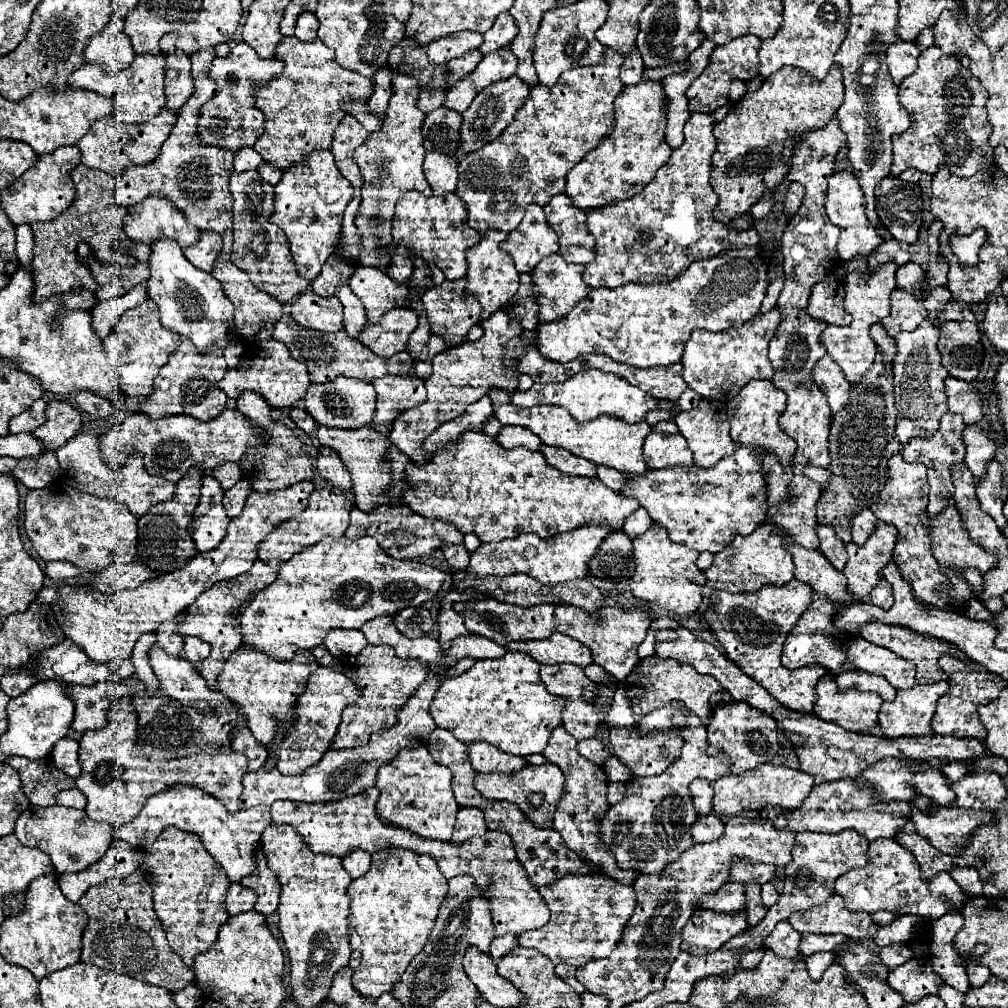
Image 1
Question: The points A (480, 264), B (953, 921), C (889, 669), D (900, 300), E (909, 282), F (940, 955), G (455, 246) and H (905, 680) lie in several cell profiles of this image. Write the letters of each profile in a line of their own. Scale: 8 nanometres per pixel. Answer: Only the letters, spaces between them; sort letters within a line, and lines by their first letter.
A
B F
C H
D
E
G

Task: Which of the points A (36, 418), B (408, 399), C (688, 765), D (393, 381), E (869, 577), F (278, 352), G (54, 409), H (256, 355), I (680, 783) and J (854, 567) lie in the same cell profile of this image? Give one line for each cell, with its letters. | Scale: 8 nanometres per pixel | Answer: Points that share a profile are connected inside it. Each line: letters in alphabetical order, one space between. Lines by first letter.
A
B D
C I
E J
F H
G

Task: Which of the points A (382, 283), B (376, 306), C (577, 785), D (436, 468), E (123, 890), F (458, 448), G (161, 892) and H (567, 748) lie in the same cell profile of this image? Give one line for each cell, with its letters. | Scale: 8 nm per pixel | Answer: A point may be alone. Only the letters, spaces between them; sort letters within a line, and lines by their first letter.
A B
C H
D F
E
G

